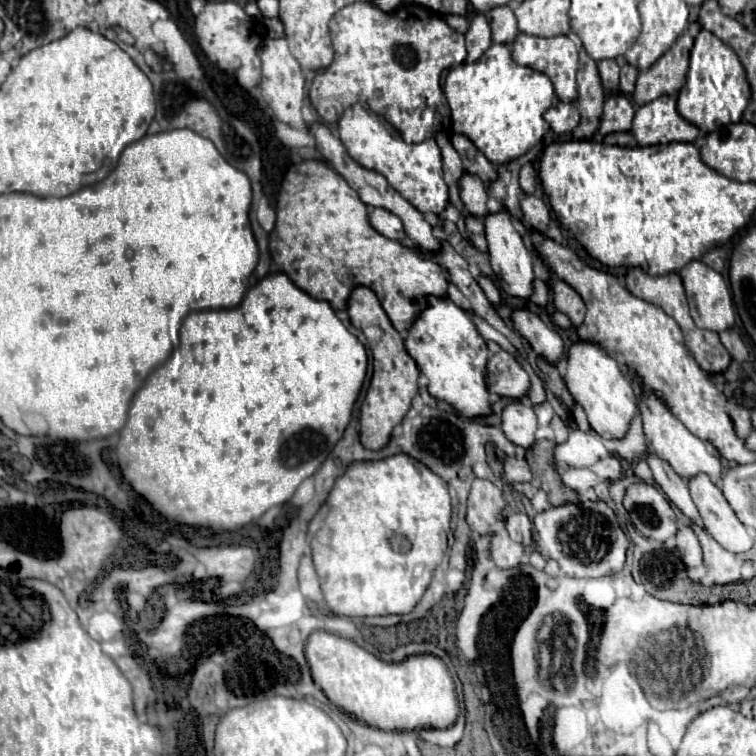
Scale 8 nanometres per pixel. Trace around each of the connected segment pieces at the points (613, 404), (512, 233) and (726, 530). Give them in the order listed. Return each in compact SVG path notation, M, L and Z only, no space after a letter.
M576 343L568 351L568 369L564 375L564 383L568 391L572 393L574 401L582 405L586 411L590 427L604 439L622 439L630 423L634 419L634 413L638 411L636 395L630 385L630 381L622 375L618 363L606 355L598 345L594 343Z
M502 209L496 215L488 215L484 219L486 225L486 239L488 239L488 255L490 255L490 263L494 273L498 273L500 279L500 287L518 299L528 299L532 295L532 281L534 281L534 271L532 271L532 255L526 249L520 233L512 227L510 223L510 215L506 209Z
M706 475L694 477L688 485L706 531L730 553L750 551L754 545L754 533L738 521L722 491Z

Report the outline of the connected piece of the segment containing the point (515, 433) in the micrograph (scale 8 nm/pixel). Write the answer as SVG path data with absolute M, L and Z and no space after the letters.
M514 401L502 411L502 431L514 445L520 445L524 449L532 447L532 443L536 441L536 427L538 421L532 407Z

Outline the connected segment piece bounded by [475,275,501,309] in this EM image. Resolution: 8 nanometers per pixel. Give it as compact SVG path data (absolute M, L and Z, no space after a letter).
M479 275L475 279L484 291L486 297L490 299L492 307L494 307L494 309L499 309L501 303L500 292L492 280L483 275Z

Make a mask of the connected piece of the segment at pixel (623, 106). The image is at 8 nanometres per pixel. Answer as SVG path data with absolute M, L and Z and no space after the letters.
M612 95L604 103L604 115L598 133L606 137L616 131L630 131L634 119L634 105L624 95Z

